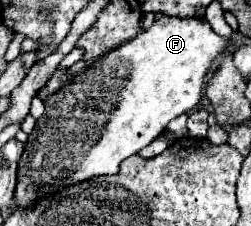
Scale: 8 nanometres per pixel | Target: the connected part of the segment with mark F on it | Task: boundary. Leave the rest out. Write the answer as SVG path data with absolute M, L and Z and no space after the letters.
M160 16L134 40L110 50L110 54L102 58L96 58L84 72L76 74L72 82L64 84L62 90L46 98L46 112L36 122L32 136L28 136L18 164L16 204L28 208L38 198L58 192L74 182L88 180L98 174L118 174L118 166L124 158L138 154L166 130L170 120L186 114L200 102L206 74L230 42L230 38L216 34L204 18Z

